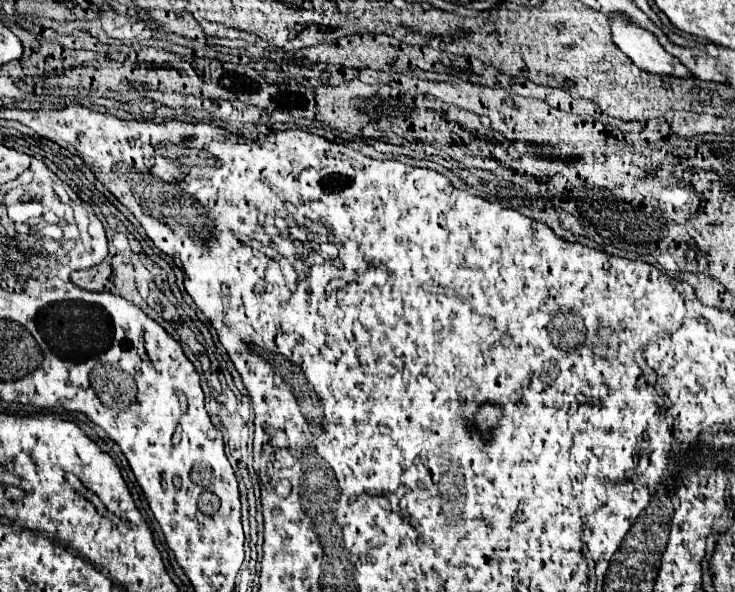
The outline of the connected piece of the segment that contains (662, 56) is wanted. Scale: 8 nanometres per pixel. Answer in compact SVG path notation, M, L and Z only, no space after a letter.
M616 18L610 22L612 36L616 46L644 72L658 76L676 76L676 78L692 78L692 72L674 56L670 56L652 32L636 28L624 18Z

